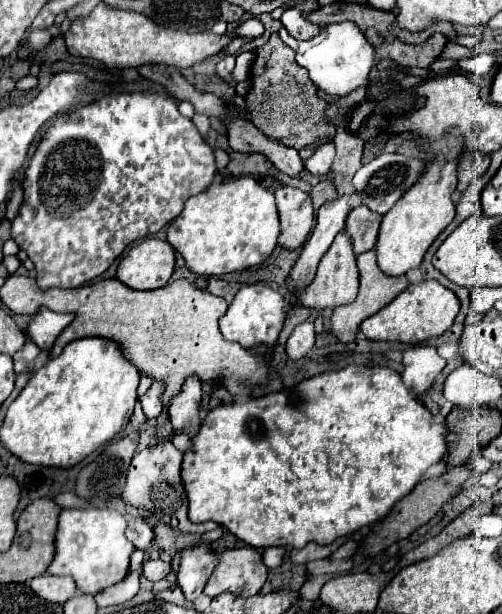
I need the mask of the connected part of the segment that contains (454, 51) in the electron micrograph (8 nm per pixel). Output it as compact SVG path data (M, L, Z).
M447 43L447 47L441 53L441 57L451 57L451 59L467 59L467 57L473 57L473 55L475 55L473 49L463 47L459 43Z

